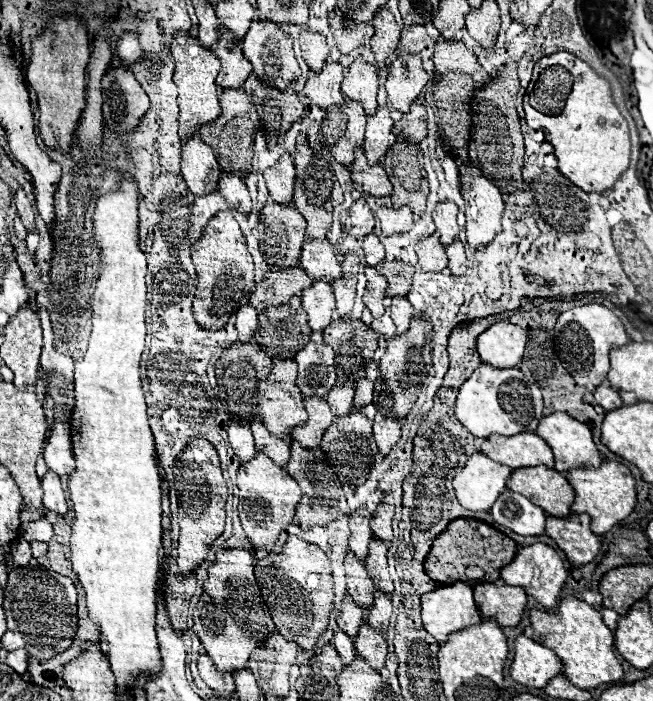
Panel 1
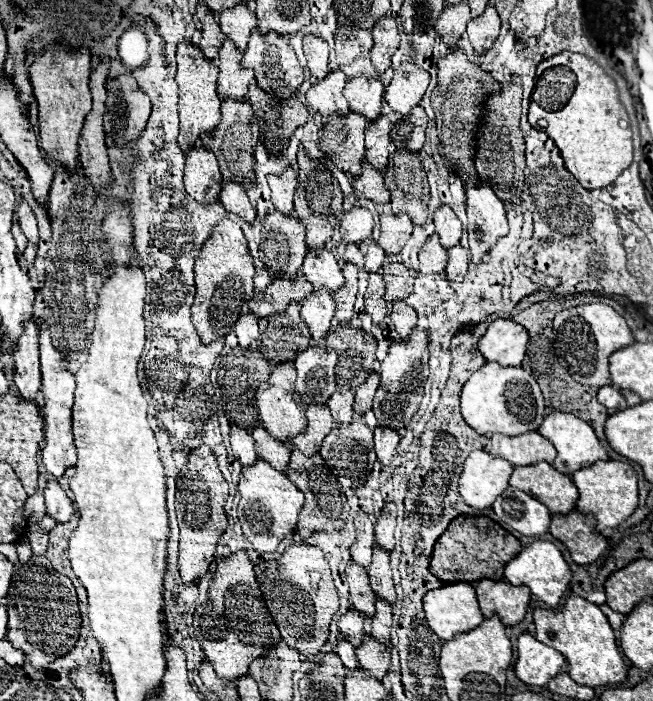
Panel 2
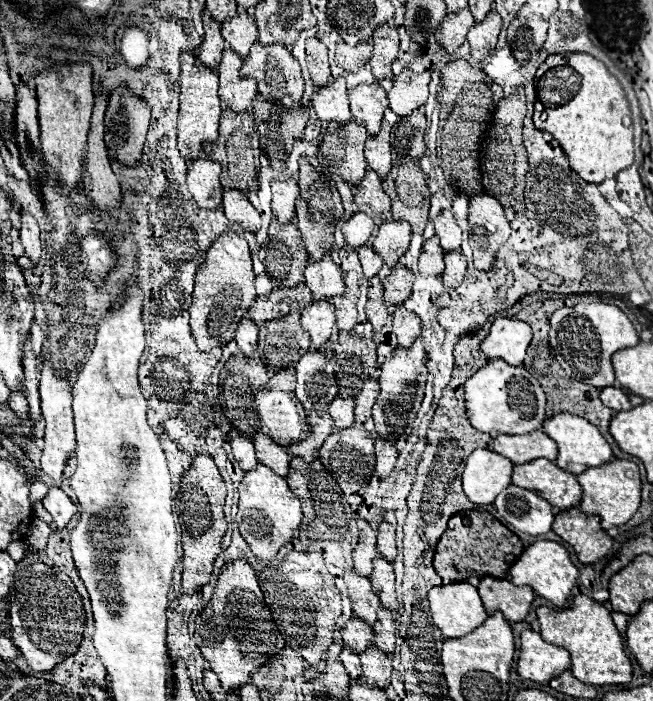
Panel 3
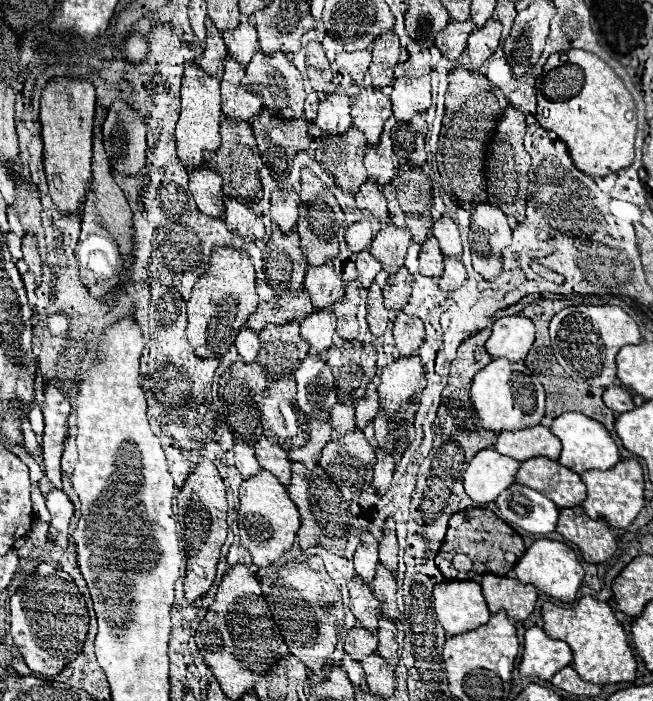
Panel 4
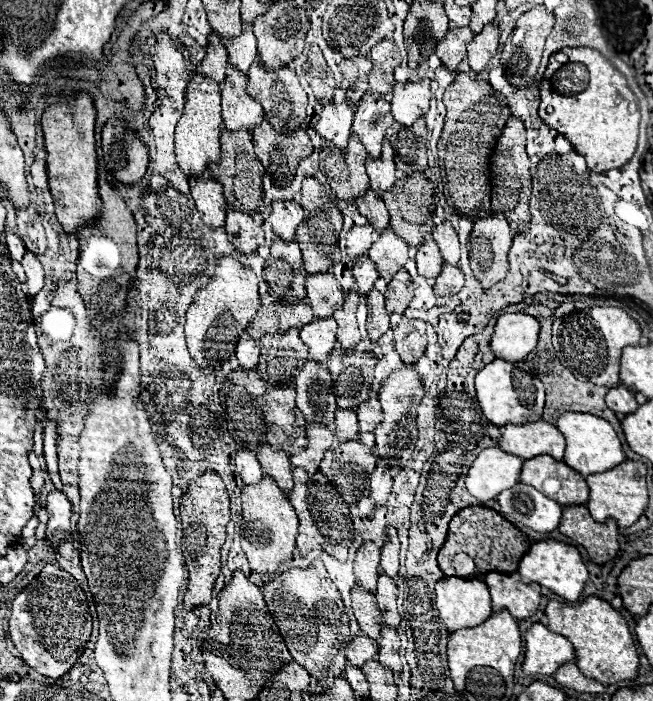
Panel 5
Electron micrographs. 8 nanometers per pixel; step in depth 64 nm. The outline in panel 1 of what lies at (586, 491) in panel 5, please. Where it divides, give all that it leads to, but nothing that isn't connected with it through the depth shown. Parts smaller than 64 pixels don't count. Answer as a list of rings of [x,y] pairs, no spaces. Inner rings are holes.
[[[548,466],[512,470],[508,490],[524,494],[536,506],[542,506],[546,514],[552,516],[568,516],[576,496],[568,480]]]

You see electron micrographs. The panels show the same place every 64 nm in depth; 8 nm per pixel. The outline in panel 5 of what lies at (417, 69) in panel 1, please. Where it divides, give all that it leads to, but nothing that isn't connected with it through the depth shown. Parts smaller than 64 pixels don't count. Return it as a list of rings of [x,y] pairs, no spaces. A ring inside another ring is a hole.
[[[428,80],[418,84],[414,82],[398,82],[392,90],[392,116],[402,126],[414,124],[422,118],[430,108],[430,86]]]

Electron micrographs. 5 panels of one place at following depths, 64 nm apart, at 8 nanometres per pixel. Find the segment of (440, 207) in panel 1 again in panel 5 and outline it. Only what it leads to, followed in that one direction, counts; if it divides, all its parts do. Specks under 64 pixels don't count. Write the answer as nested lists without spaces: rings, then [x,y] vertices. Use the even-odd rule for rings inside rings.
[[[444,220],[442,224],[438,224],[434,228],[432,236],[434,236],[434,242],[440,246],[442,258],[448,264],[458,264],[458,258],[460,258],[460,242],[458,242],[458,236],[456,236],[452,224],[448,220]]]

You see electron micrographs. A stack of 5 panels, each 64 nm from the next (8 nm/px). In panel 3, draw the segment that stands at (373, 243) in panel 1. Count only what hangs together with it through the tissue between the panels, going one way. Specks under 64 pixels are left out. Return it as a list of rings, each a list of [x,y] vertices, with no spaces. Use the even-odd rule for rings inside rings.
[[[362,246],[362,248],[358,248],[358,258],[360,258],[362,272],[364,272],[364,278],[366,278],[366,280],[370,280],[372,276],[376,276],[378,270],[384,266],[382,258],[380,258],[370,246]]]

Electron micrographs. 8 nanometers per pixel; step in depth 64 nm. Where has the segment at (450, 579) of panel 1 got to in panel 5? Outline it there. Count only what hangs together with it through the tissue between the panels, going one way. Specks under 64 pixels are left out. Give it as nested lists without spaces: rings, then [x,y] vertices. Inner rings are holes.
[[[468,506],[452,518],[448,538],[442,546],[442,550],[438,552],[438,564],[440,564],[440,570],[444,572],[444,576],[456,576],[456,572],[452,568],[452,558],[460,552],[466,552],[468,556],[474,558],[474,564],[476,564],[476,570],[470,578],[476,578],[476,576],[488,574],[488,572],[512,574],[518,570],[518,564],[520,564],[522,556],[528,552],[528,548],[530,548],[528,536],[524,532],[520,532],[512,522],[504,520],[496,510],[484,508],[484,506]]]

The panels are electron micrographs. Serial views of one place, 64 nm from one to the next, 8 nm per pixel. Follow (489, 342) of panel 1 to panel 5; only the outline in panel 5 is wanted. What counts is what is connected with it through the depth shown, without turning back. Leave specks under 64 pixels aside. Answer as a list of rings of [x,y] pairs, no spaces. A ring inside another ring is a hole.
[[[502,314],[496,322],[496,330],[492,336],[492,350],[496,358],[504,358],[508,362],[524,360],[538,344],[540,322],[530,314]]]

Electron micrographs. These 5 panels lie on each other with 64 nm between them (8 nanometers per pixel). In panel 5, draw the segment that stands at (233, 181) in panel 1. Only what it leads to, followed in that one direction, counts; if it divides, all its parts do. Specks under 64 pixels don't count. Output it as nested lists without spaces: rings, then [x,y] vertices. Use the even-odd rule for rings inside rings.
[[[236,210],[228,212],[226,232],[228,232],[228,238],[232,240],[232,244],[236,246],[236,250],[244,256],[254,254],[258,250],[258,246],[264,244],[262,228],[258,226],[258,222],[254,222],[252,216],[248,216],[244,212],[236,212]]]

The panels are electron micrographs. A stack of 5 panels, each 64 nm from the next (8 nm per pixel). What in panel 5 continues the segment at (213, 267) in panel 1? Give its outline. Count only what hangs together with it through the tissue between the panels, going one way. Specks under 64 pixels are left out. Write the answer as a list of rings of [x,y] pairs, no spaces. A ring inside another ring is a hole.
[[[222,258],[218,262],[216,274],[212,280],[198,290],[194,302],[186,312],[186,340],[188,350],[198,368],[204,370],[220,370],[222,364],[234,354],[234,348],[250,326],[250,320],[256,316],[260,308],[258,298],[258,278],[242,268],[242,264],[234,258]]]

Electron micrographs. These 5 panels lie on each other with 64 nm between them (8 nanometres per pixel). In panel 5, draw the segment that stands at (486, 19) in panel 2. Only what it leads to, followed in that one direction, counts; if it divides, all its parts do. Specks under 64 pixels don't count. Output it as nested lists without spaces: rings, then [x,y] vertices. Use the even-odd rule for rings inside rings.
[[[488,24],[478,36],[472,38],[472,42],[468,44],[468,60],[474,74],[480,74],[488,66],[488,62],[496,56],[498,38],[500,30],[494,24]]]

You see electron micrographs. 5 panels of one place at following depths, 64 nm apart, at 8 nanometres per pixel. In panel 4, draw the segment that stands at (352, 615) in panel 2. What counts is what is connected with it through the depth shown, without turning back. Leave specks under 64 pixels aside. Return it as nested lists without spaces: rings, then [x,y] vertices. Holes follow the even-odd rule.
[[[360,626],[352,628],[350,634],[346,636],[344,650],[348,656],[354,656],[354,660],[362,660],[364,656],[370,656],[372,652],[376,652],[376,648],[378,648],[376,636]]]

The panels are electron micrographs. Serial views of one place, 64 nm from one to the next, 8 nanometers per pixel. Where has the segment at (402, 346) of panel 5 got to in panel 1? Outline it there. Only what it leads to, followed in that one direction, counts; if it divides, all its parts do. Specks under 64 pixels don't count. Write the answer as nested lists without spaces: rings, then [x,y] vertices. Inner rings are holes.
[[[394,296],[392,304],[390,304],[390,312],[392,312],[392,320],[394,320],[396,328],[398,328],[398,334],[404,334],[408,330],[408,326],[410,326],[412,316],[414,316],[412,304],[402,296]]]

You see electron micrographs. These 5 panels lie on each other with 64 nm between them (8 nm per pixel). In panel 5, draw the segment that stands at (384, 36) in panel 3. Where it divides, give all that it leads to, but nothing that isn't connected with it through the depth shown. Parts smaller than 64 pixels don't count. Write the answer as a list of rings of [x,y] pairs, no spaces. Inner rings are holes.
[[[392,38],[382,40],[370,50],[372,72],[370,72],[370,90],[374,96],[386,96],[392,92],[394,70],[400,66],[400,54]]]

